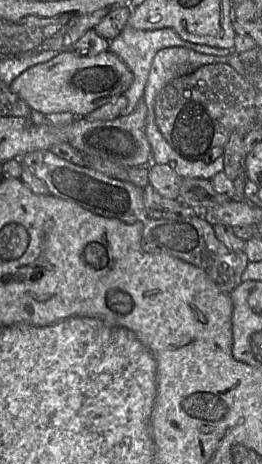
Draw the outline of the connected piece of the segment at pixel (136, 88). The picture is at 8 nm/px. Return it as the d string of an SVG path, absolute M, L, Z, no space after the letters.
M126 26L124 30L110 42L109 48L111 52L116 54L127 65L134 77L131 86L123 93L123 95L127 98L128 103L126 108L121 112L120 116L129 115L135 109L138 102L144 99L144 89L148 80L153 58L160 50L170 47L186 47L202 54L215 56L228 56L232 51L234 51L227 48L218 48L187 42L181 39L171 28L143 31Z

